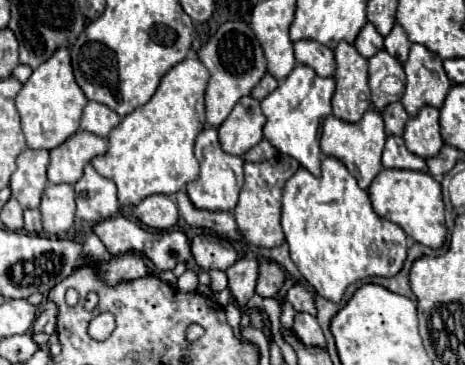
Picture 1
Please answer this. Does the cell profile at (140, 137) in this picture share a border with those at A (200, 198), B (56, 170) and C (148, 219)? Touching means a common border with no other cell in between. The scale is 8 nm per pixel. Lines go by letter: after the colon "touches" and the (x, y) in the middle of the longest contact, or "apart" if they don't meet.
A: touches (195, 156)
B: touches (103, 153)
C: touches (149, 195)

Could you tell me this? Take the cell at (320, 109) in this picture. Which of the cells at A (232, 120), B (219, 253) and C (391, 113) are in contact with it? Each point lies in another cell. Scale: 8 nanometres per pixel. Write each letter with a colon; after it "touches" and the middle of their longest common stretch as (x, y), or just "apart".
A: touches (265, 119)
B: apart
C: apart

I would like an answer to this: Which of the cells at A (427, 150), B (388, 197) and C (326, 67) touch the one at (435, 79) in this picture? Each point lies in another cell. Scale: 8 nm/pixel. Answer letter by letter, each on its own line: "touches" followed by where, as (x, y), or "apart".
A: touches (423, 106)
B: apart
C: apart

